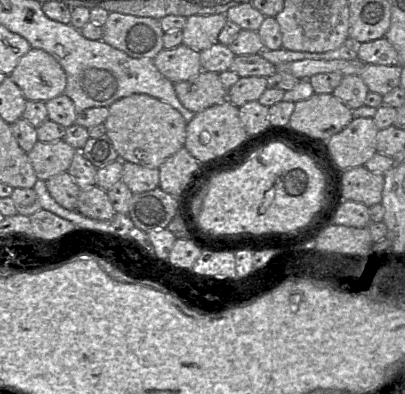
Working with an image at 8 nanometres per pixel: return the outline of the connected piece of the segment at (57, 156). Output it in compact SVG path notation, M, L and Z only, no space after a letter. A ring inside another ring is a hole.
M38 140L28 152L37 178L44 181L67 172L75 154L76 149L64 140L55 142Z

